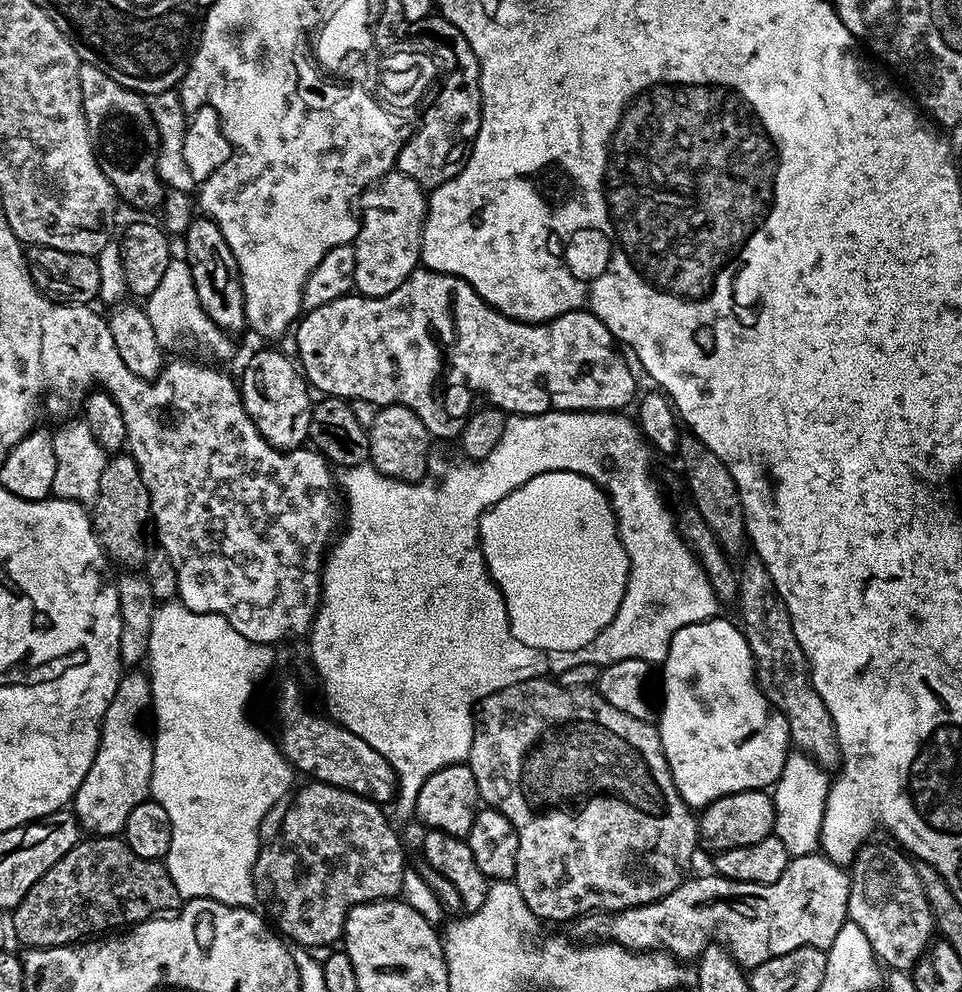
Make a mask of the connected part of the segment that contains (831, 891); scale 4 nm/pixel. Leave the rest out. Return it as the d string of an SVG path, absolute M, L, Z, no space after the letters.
M823 854L789 859L782 878L769 884L727 880L715 874L694 876L661 900L609 915L605 924L600 924L599 915L589 915L584 928L592 935L589 937L607 937L639 953L663 950L684 962L695 961L704 947L716 941L727 947L741 968L751 970L770 958L790 954L790 950L826 950L849 919L849 873Z

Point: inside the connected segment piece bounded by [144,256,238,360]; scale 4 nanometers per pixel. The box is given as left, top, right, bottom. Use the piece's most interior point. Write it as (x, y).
(174, 311)

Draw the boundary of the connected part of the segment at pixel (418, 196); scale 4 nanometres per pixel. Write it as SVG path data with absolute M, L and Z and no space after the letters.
M395 170L379 181L375 190L363 193L362 223L354 241L354 288L359 295L374 297L390 294L418 268L427 213L428 196L425 189L418 182L414 182L414 178Z

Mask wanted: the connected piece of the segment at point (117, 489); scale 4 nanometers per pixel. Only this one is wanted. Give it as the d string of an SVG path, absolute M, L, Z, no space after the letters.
M116 454L107 461L102 470L101 482L95 503L91 505L92 530L100 539L100 545L109 561L125 564L125 569L132 570L143 565L146 559L144 527L150 524L150 498L146 482L138 470L138 462L131 454Z

